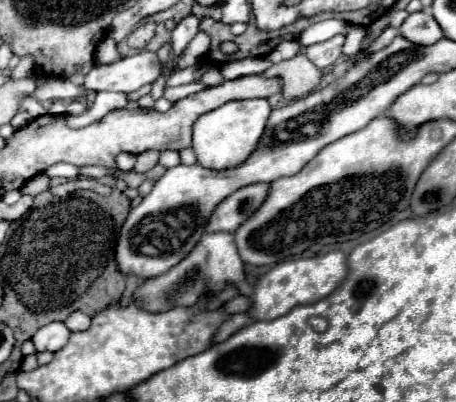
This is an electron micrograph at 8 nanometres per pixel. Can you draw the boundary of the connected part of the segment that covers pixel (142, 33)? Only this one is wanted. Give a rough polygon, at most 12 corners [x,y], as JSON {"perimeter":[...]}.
{"perimeter":[[142,23],[128,37],[128,47],[144,49],[154,37],[156,23]]}

